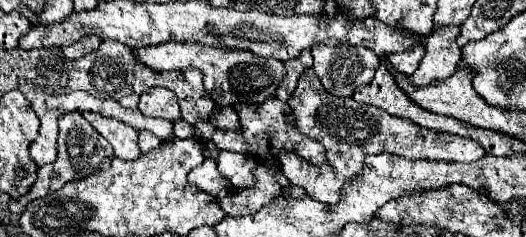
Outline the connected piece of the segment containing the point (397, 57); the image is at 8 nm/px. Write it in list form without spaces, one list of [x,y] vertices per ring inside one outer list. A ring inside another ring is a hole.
[[[415,44],[415,46],[409,48],[407,52],[395,52],[395,54],[391,54],[391,56],[389,56],[389,62],[391,62],[391,66],[397,68],[399,72],[411,76],[423,56],[425,56],[425,48],[423,48],[421,44]]]

